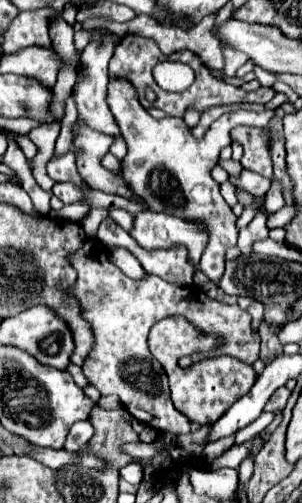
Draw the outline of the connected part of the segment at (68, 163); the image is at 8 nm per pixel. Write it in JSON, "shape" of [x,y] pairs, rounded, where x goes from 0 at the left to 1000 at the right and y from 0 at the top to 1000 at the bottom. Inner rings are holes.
{"shape":[[[225,300],[219,308],[205,312],[179,312],[159,320],[159,348],[179,356],[179,360],[225,360],[238,368],[252,368],[265,380],[291,376],[291,368],[278,364],[278,356],[265,352],[258,344],[258,332],[252,332],[252,312],[238,300]]]}

